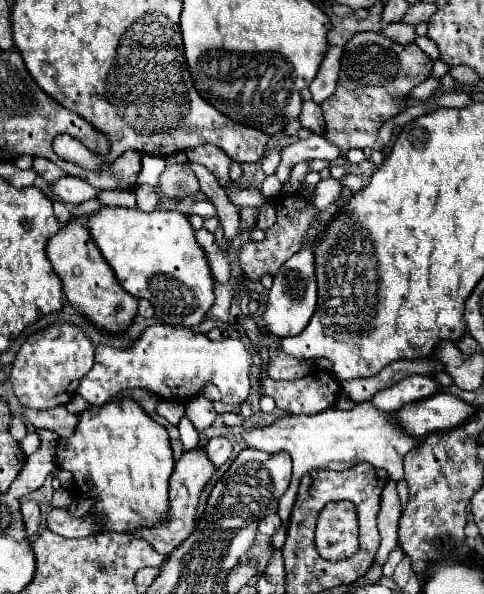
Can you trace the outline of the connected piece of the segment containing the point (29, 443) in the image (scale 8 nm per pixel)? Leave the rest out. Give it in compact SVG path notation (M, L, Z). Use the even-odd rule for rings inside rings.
M36 432L28 434L28 436L20 442L20 446L22 446L22 452L24 452L26 456L34 454L34 450L38 450L38 434L36 434Z

